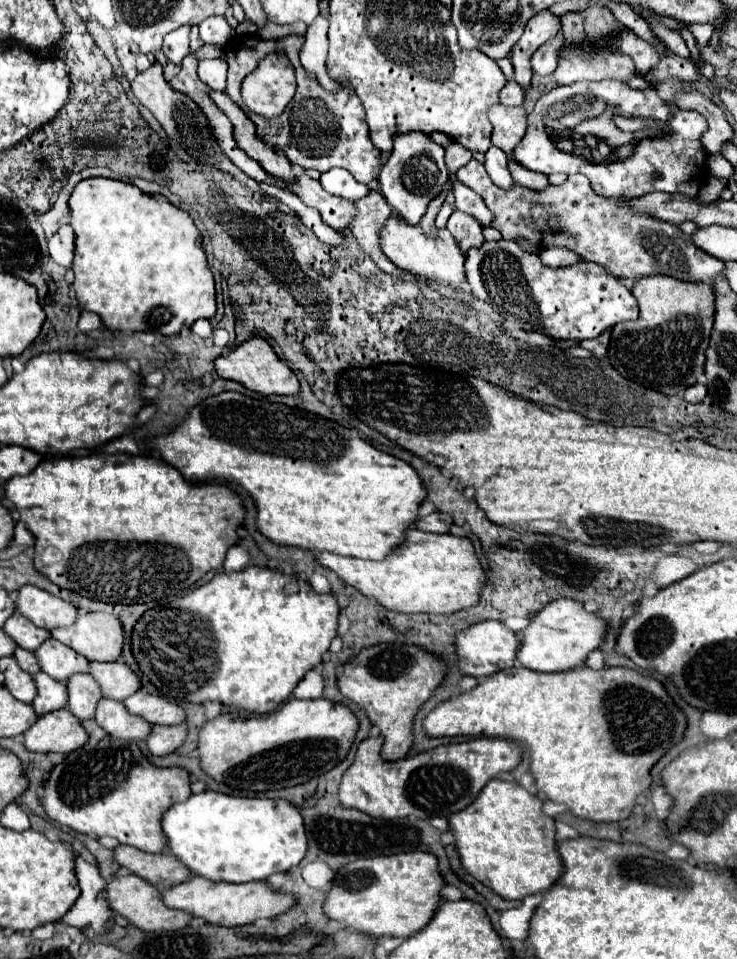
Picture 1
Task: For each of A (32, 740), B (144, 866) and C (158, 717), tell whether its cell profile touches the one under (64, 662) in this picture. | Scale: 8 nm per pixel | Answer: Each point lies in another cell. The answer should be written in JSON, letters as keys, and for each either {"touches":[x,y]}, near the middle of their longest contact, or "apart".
{"A":"apart","B":"apart","C":"apart"}

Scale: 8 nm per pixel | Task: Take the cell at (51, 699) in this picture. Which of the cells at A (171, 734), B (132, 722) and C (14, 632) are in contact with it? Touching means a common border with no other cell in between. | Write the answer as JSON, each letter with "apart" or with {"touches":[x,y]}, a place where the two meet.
{"A":"apart","B":"apart","C":"apart"}

